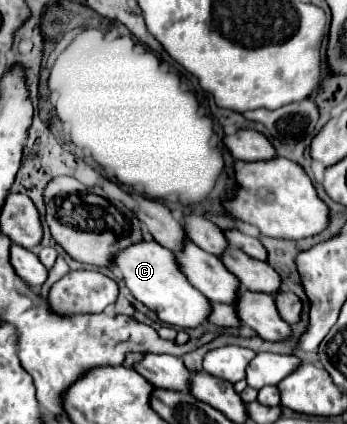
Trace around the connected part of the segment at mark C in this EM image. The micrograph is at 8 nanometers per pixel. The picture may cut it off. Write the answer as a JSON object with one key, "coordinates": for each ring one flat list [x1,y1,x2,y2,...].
{"coordinates":[[140,241,138,245,130,245,112,257,112,269,124,279,126,287,134,295,136,301,152,309,160,321,176,327,196,327,208,321,212,303,194,289,188,279,182,275,178,263,170,249,164,249,156,241]]}

